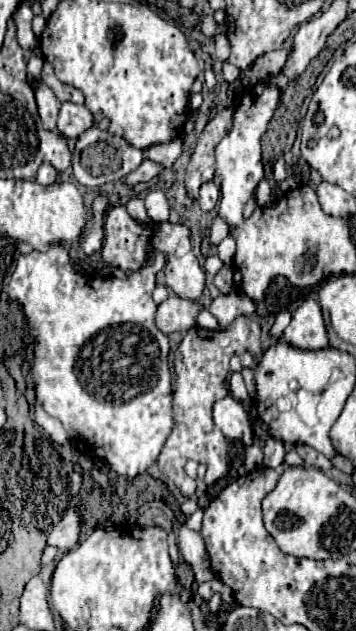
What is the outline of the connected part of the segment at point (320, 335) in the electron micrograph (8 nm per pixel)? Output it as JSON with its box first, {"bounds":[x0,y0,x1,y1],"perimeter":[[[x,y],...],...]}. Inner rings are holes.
{"bounds":[284,298,328,349],"perimeter":[[[307,298],[294,313],[290,325],[284,329],[284,339],[294,347],[320,349],[328,345],[328,333],[318,301]]]}

